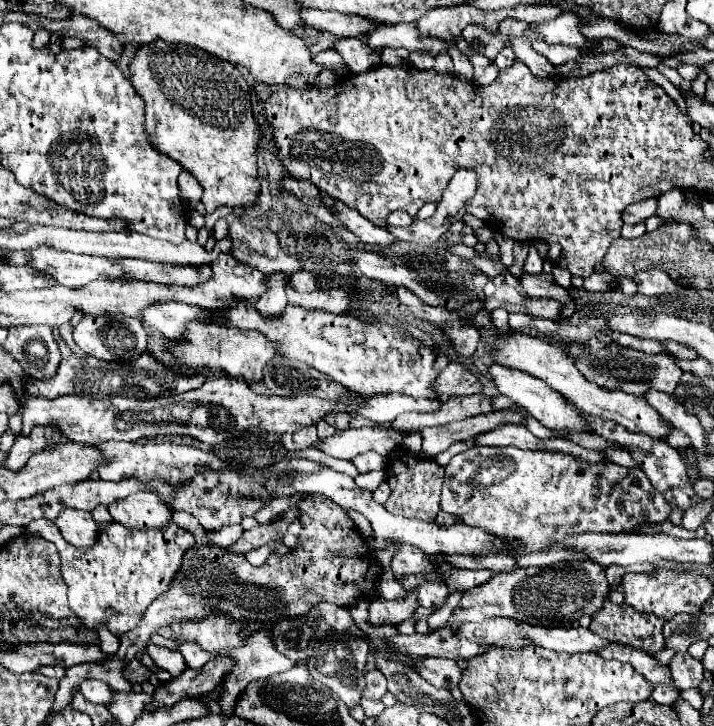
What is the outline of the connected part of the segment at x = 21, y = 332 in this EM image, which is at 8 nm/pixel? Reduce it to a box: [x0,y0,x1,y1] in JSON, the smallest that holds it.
[1,329,61,381]

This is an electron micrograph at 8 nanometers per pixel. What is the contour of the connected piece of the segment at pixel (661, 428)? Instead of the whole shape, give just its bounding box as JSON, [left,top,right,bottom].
[491,331,671,441]

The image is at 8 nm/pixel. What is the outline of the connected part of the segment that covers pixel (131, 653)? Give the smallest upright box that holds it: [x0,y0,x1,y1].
[53,495,381,709]

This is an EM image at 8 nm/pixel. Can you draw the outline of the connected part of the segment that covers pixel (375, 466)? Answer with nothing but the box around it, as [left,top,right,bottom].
[353,451,385,473]

